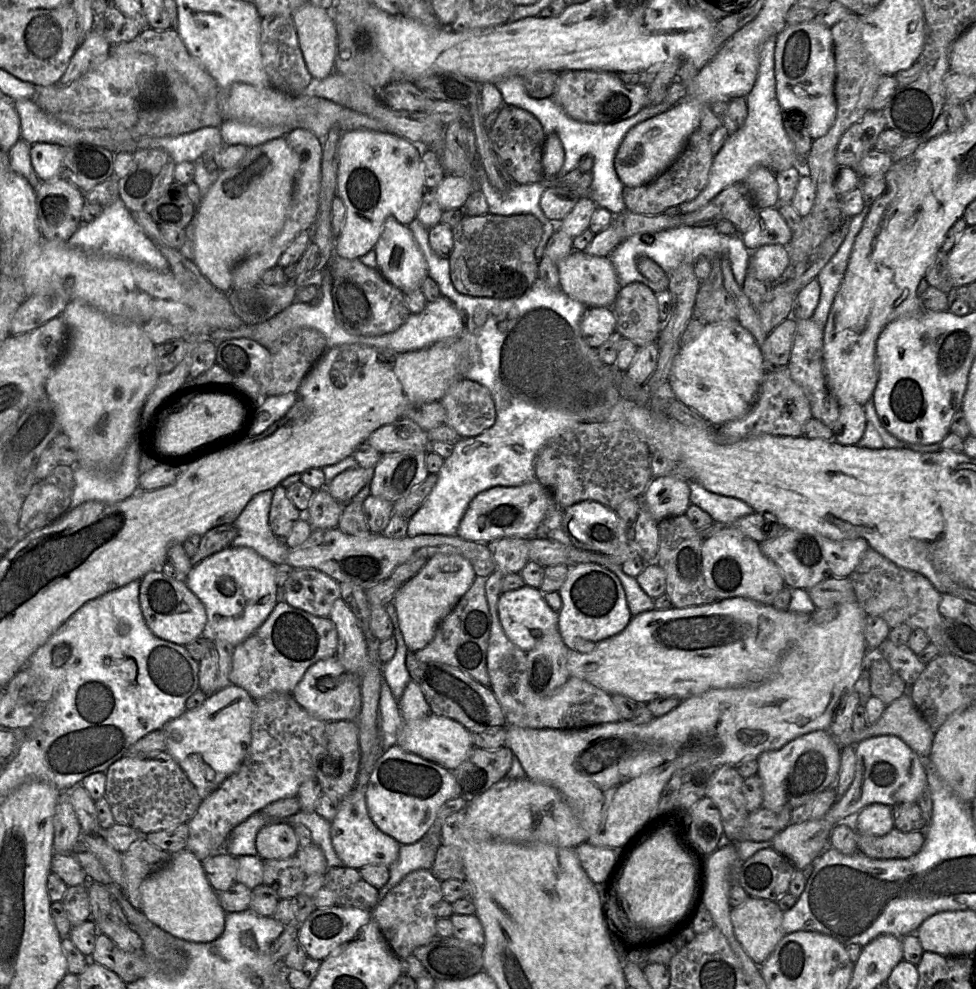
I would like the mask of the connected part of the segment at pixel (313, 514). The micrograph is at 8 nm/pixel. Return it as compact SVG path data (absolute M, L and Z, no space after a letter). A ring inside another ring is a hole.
M325 487L315 490L306 518L313 529L337 528L343 511L343 504L337 502Z

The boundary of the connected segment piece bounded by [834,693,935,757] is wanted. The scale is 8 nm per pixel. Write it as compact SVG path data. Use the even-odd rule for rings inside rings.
M903 693L886 706L876 724L868 724L859 731L850 728L834 739L841 748L877 735L895 735L924 757L930 754L935 732L920 715L910 693Z

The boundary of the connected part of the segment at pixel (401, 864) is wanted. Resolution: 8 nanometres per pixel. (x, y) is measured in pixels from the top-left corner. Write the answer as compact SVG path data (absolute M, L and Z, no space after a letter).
M421 839L413 844L400 845L397 859L389 866L389 879L386 885L379 889L380 899L407 874L419 869L432 871L437 850L438 848L421 842Z

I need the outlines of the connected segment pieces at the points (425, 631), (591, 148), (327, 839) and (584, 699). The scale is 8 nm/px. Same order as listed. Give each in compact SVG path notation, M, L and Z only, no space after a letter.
M436 554L396 593L392 603L408 651L416 652L433 639L439 623L453 610L472 584L476 573L471 563L457 554Z
M511 76L505 78L496 83L496 87L502 95L504 105L513 105L530 112L540 121L546 135L555 133L559 136L565 151L565 159L559 175L552 177L552 181L556 181L558 177L577 167L583 155L590 154L592 156L594 163L590 197L597 207L606 208L613 215L619 215L626 210L623 199L624 185L618 178L614 167L614 158L619 145L633 126L654 115L665 112L676 104L662 100L659 103L644 106L633 116L612 123L580 122L568 116L563 108L552 98L542 99L529 96L524 88L522 77Z
M298 811L284 821L292 826L295 824L303 824L311 832L313 843L323 851L328 867L344 866L332 845L330 834L331 822L318 815L315 811Z
M495 569L486 579L485 592L491 615L491 630L487 649L487 669L490 678L490 688L497 697L507 724L532 729L583 729L591 726L618 722L621 717L612 701L612 696L593 684L576 677L569 677L566 683L550 696L540 696L530 686L527 672L527 652L512 643L506 636L497 613L497 602L501 594L500 586L503 577L507 575Z

